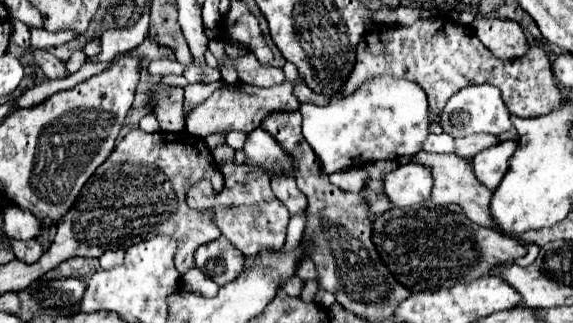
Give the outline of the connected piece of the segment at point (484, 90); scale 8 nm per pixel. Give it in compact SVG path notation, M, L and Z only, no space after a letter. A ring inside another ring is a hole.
M483 84L483 86L467 86L457 94L453 94L439 116L439 126L453 126L451 130L457 136L469 136L479 132L489 132L499 136L511 128L511 122L509 122L509 110L501 100L499 88Z

